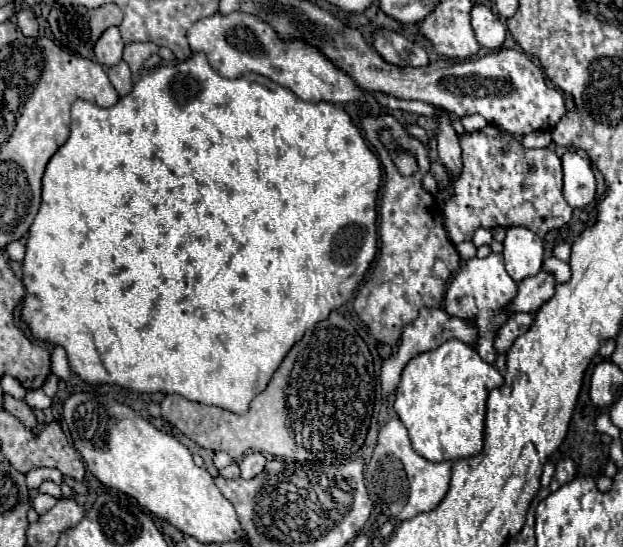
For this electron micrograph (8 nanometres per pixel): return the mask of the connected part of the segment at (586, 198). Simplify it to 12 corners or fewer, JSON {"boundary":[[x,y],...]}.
{"boundary":[[566,153],[564,199],[584,209],[596,199],[594,169]]}

